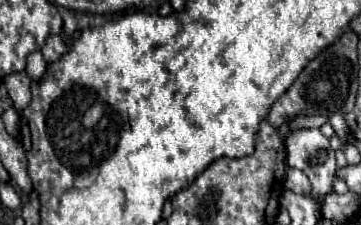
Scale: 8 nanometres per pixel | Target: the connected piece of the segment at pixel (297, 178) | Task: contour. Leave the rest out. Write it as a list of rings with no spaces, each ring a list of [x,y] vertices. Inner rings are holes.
[[[286,169],[286,177],[284,177],[284,187],[294,191],[294,193],[300,193],[300,195],[310,195],[312,187],[310,187],[310,181],[306,179],[306,175],[298,169]]]

